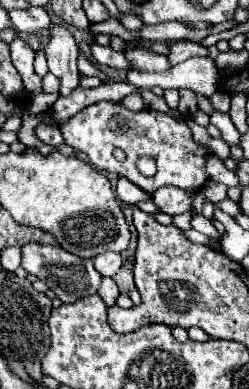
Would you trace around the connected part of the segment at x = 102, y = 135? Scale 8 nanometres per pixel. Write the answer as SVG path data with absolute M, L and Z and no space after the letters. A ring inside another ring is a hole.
M101 101L101 103L89 105L89 109L79 111L65 123L59 123L59 131L67 145L75 147L77 151L89 157L93 167L127 177L129 181L133 181L147 193L155 193L157 189L167 185L175 185L185 191L197 191L207 181L207 173L205 173L207 151L193 141L189 127L171 115L165 115L153 109L129 111L123 103ZM115 147L121 147L127 153L125 161L117 161L113 157ZM139 157L155 159L157 173L153 177L141 175L141 171L137 169Z

